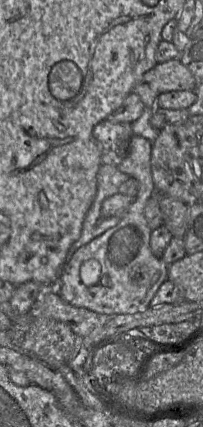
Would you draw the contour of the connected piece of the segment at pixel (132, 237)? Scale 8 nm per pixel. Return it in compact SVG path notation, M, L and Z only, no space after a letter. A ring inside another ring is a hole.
M132 135L128 153L117 168L138 181L138 193L118 224L78 248L65 263L56 291L70 305L110 316L143 312L150 308L151 299L167 280L169 265L151 252L152 230L144 216L145 205L155 192L151 150L148 139Z

